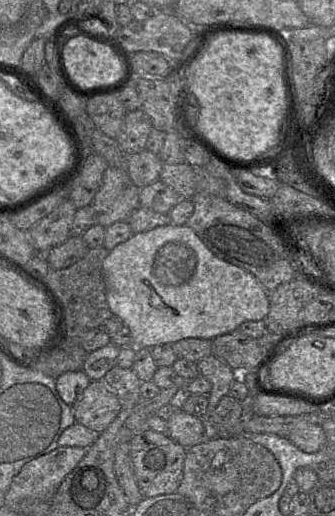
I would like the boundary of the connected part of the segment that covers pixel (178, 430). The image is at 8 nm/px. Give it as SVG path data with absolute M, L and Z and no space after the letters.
M176 410L167 423L169 436L186 449L205 440L205 419Z

